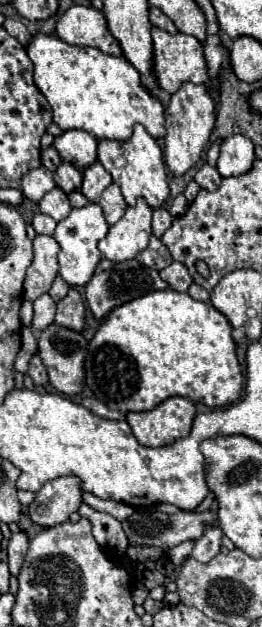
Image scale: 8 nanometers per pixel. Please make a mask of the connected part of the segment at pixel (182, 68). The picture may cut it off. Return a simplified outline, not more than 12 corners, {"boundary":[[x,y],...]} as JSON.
{"boundary":[[152,27],[154,77],[162,91],[208,79],[192,35]]}

